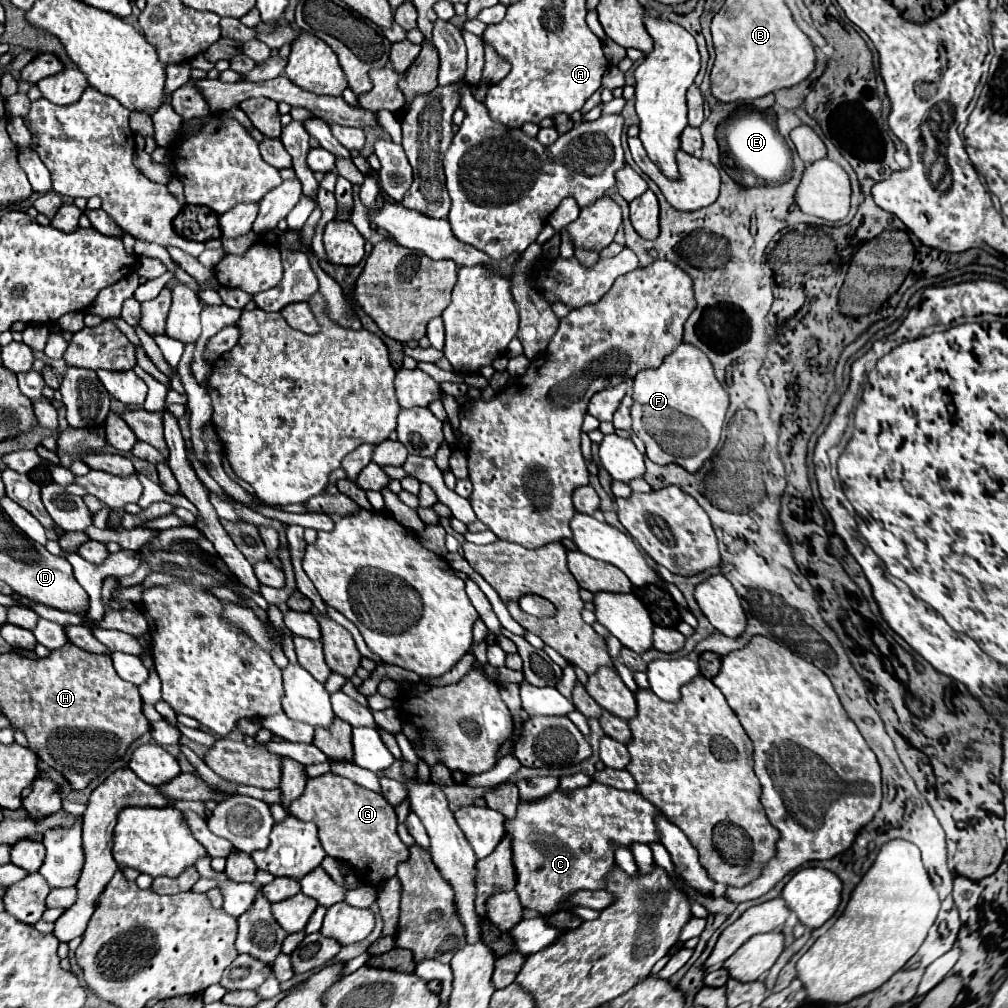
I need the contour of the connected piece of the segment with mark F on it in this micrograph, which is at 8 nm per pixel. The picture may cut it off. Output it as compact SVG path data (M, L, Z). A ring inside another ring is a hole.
M683 342L665 358L661 368L637 374L633 400L633 432L645 442L651 462L659 466L675 462L693 474L713 456L729 408L729 394L715 378L713 364L701 350Z

